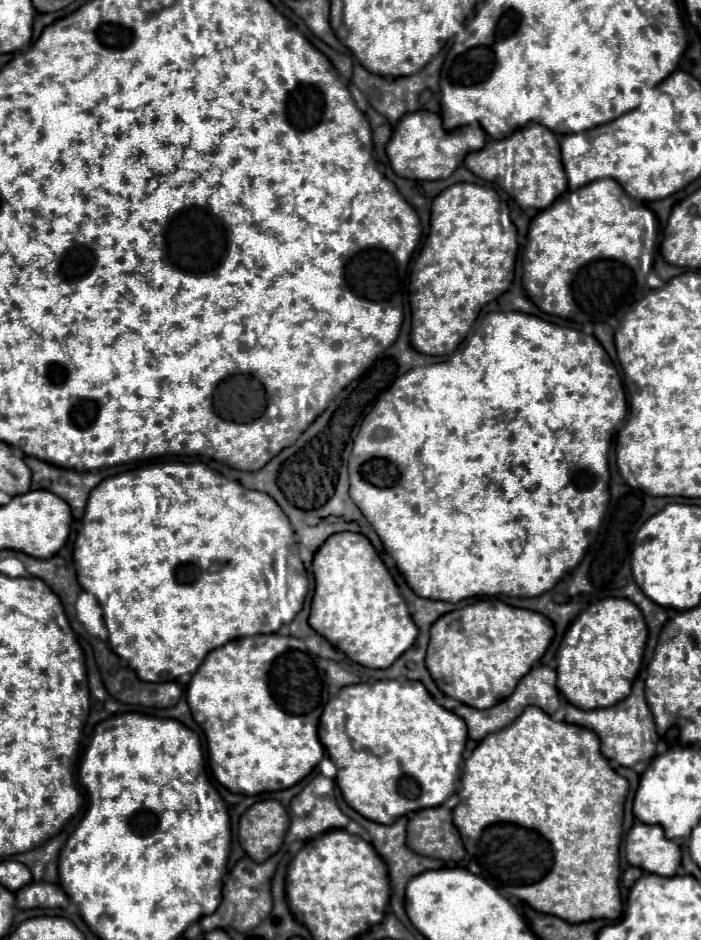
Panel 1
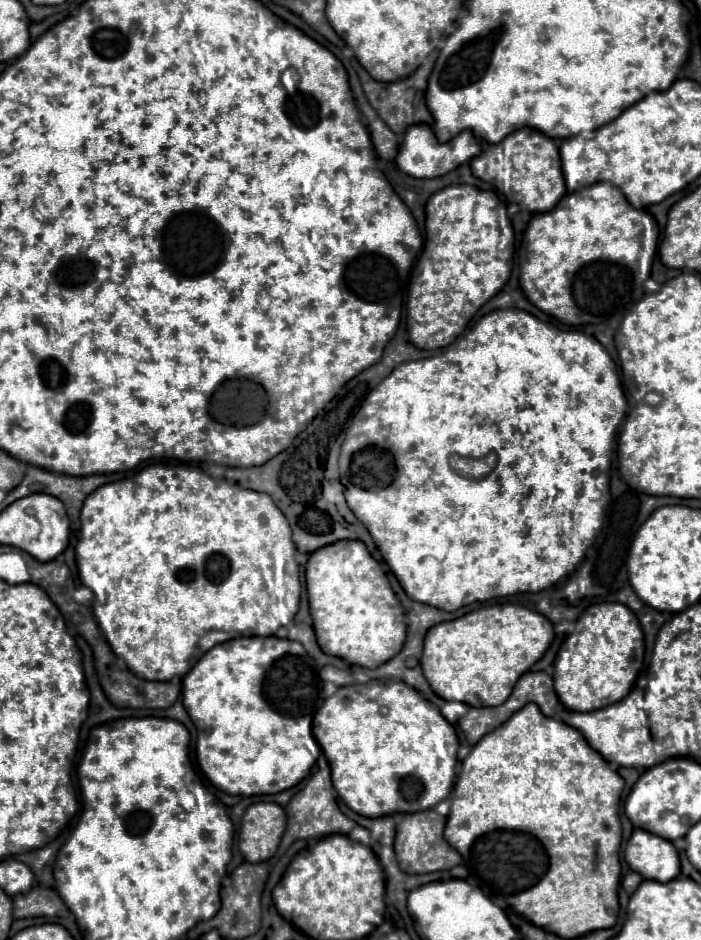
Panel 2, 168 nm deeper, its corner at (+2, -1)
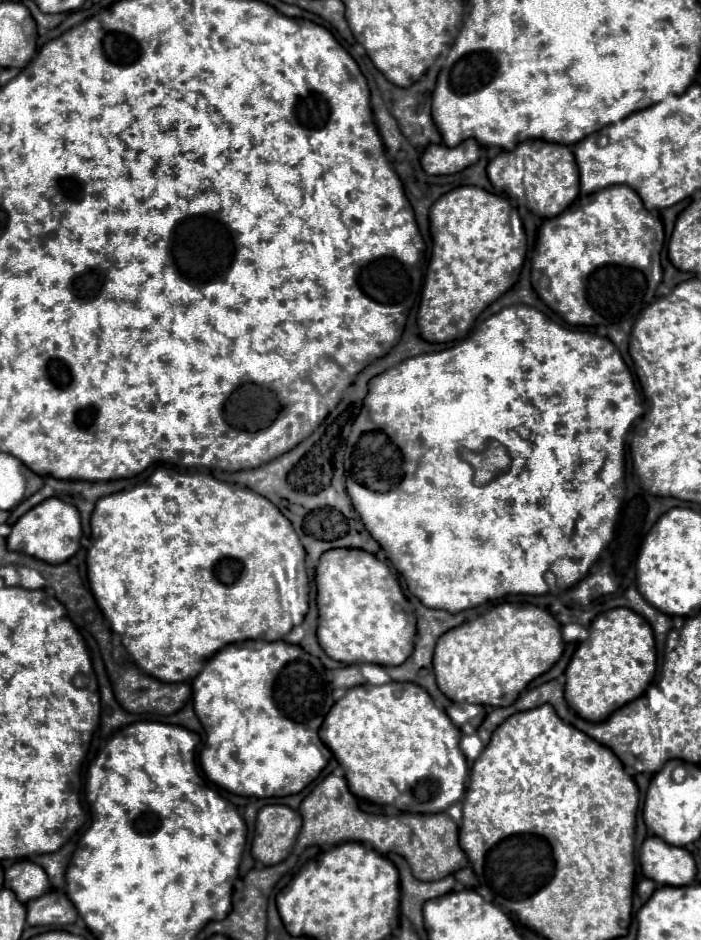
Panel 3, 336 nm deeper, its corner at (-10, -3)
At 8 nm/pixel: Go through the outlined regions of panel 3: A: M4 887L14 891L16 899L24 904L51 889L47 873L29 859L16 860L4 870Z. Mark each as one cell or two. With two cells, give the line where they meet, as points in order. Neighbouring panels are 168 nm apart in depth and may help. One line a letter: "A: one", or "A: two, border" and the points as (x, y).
A: one

